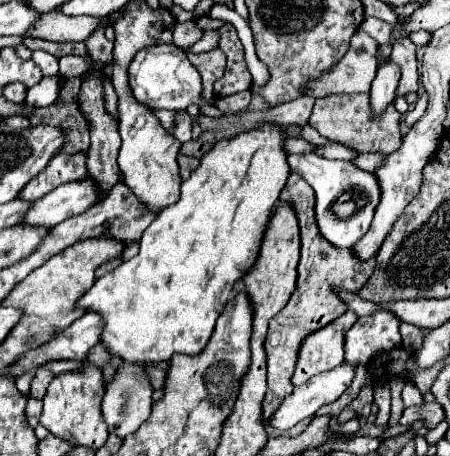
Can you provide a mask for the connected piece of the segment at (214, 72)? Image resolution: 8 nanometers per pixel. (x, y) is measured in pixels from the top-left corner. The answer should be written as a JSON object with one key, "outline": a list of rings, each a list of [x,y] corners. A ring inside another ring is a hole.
{"outline":[[[212,50],[212,52],[204,52],[204,54],[188,54],[188,60],[196,66],[196,70],[202,76],[202,86],[204,86],[204,100],[214,104],[214,92],[212,92],[212,84],[224,74],[226,68],[226,58],[222,50]]]}

